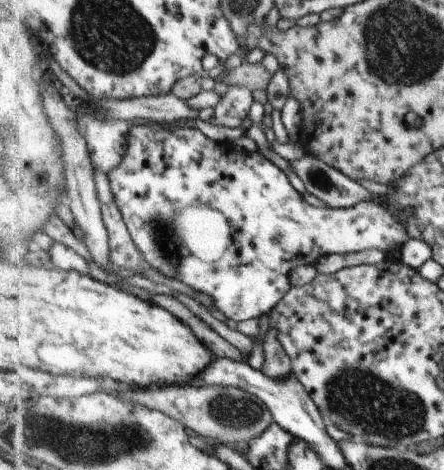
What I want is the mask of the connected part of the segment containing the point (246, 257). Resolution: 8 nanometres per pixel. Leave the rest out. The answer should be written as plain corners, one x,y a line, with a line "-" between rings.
132,126
128,134
127,152
122,163
109,173
109,180
146,265
210,295
212,305
236,322
257,319
273,310
292,289
290,273
300,265
314,266
319,257
330,254
364,250
394,253
414,238
401,215
377,201
363,201
344,209
308,205
288,175
260,152
238,151
234,143
214,141
196,128
170,131

